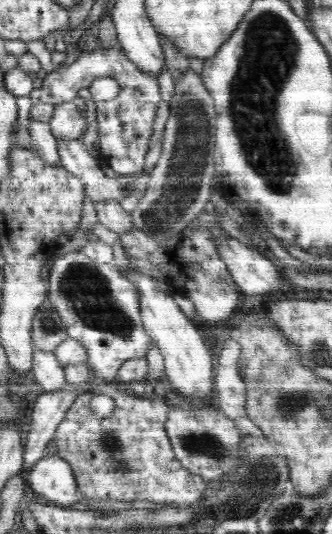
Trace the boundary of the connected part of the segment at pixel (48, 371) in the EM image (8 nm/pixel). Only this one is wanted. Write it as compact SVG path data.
M35 348L32 373L34 381L42 385L44 392L56 392L66 386L65 371L60 365L55 352L45 352Z

